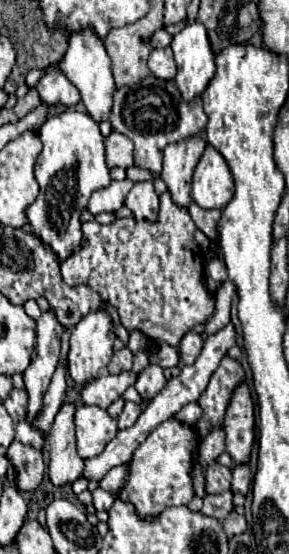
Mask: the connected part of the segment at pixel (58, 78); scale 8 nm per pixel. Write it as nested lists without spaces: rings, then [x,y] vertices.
[[[50,64],[40,82],[36,84],[38,96],[42,102],[56,106],[56,104],[64,104],[64,106],[72,106],[80,102],[80,92],[78,88],[64,76],[64,72],[58,68],[58,64]]]

